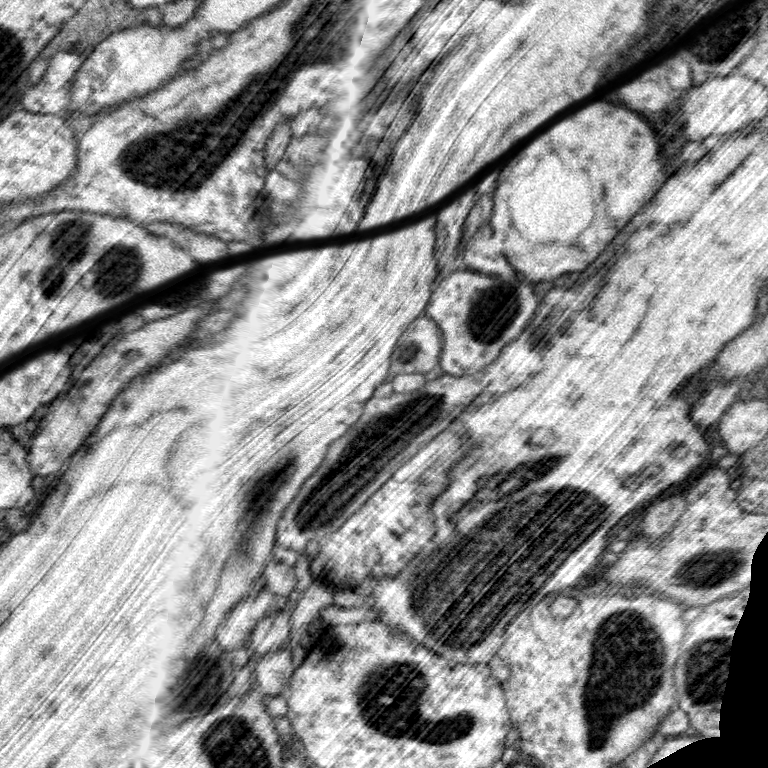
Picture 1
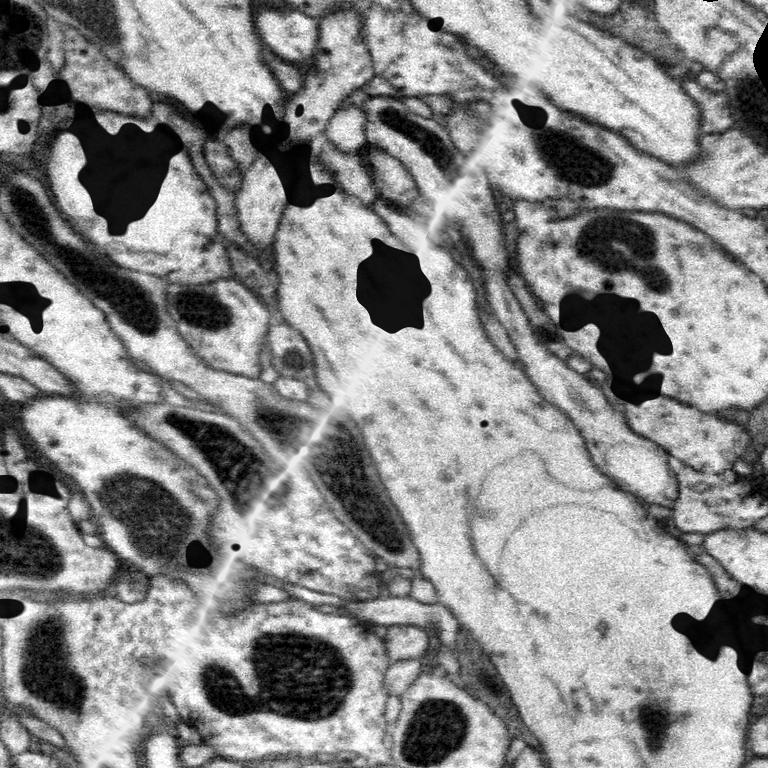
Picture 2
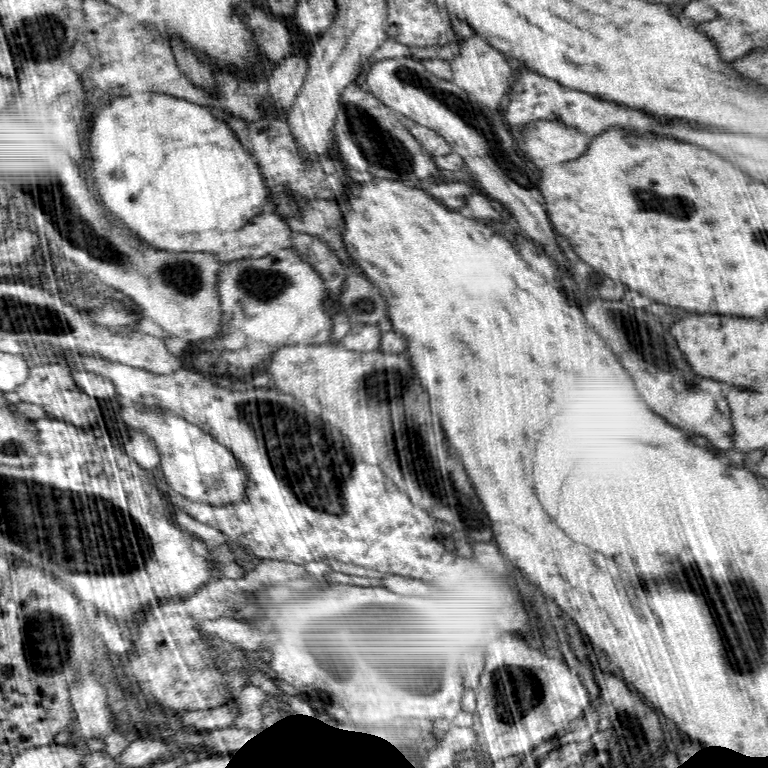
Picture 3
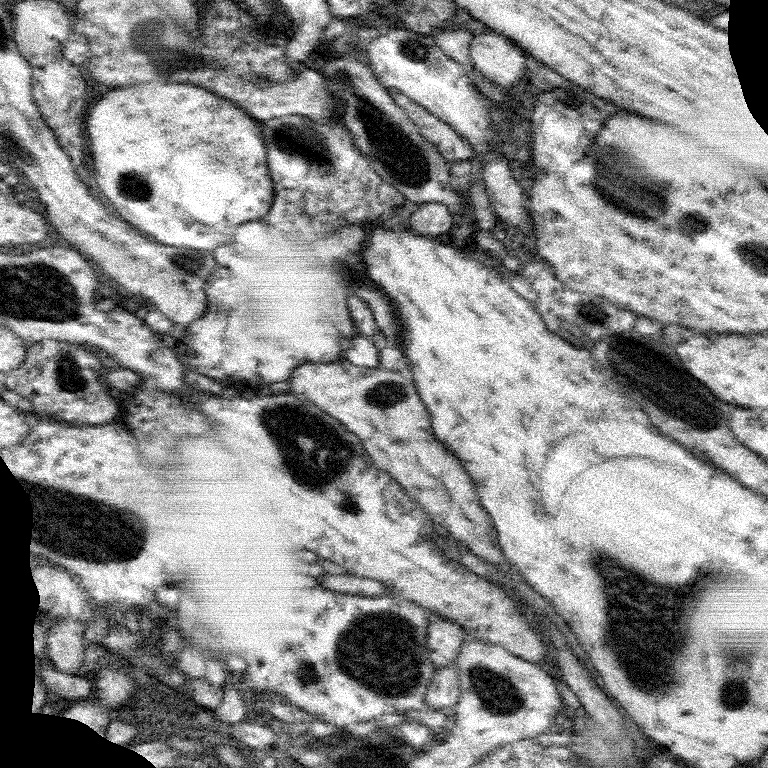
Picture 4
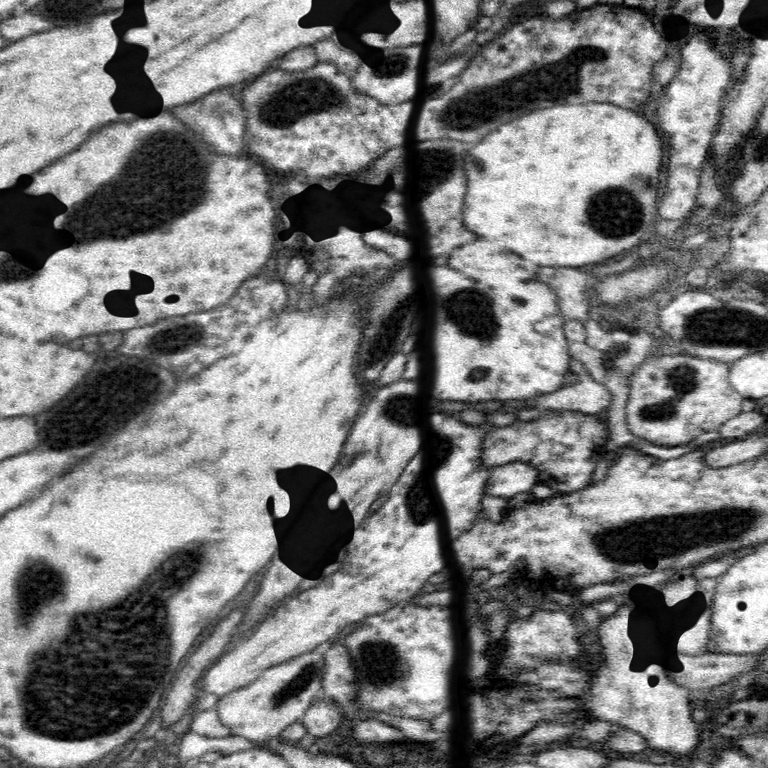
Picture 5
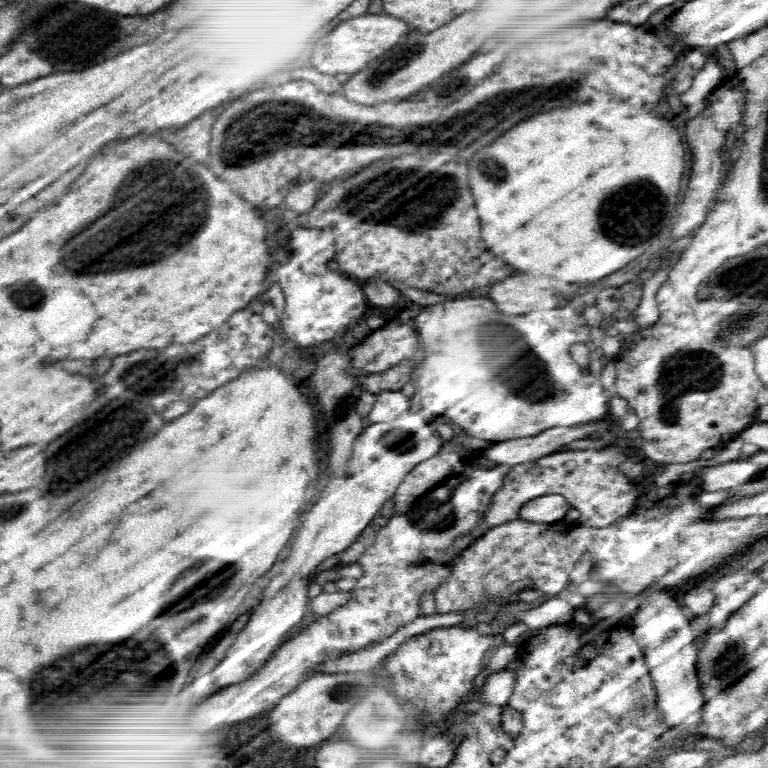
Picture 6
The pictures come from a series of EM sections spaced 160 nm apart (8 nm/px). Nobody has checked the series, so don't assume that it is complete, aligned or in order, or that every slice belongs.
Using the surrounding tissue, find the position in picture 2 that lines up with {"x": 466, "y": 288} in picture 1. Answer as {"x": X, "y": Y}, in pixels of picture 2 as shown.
{"x": 229, "y": 288}

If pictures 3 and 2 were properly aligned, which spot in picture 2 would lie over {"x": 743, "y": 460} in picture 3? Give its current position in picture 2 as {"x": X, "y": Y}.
{"x": 690, "y": 536}

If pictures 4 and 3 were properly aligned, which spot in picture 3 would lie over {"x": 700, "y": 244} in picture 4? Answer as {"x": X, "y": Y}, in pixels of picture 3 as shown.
{"x": 689, "y": 224}

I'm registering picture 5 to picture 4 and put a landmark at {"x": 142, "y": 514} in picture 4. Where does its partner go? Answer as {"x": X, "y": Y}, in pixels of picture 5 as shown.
{"x": 589, "y": 527}

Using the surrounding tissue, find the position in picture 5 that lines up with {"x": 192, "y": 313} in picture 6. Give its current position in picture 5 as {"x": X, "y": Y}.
{"x": 204, "y": 287}

